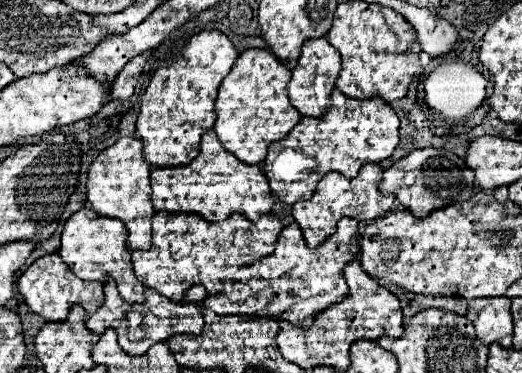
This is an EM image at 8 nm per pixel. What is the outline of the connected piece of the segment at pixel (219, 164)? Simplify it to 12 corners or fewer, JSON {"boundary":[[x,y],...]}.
{"boundary":[[215,130],[187,166],[151,170],[155,210],[251,222],[273,198]]}

